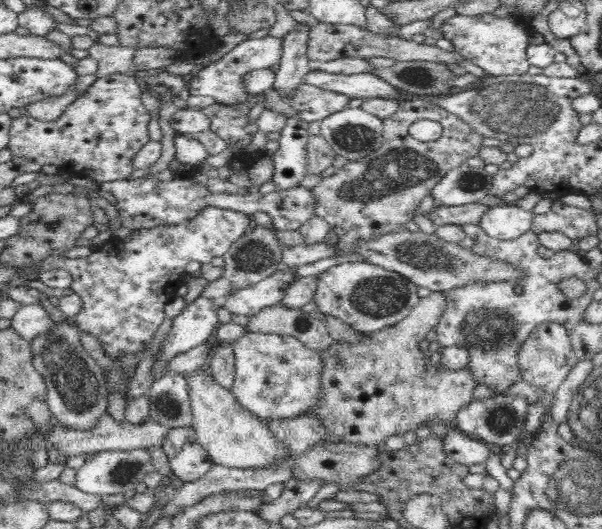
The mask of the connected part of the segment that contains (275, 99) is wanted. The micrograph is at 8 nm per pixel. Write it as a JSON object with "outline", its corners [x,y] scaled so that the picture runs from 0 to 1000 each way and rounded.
{"outline":[[[502,157],[487,181],[463,178],[455,168],[442,176],[447,208],[460,210],[470,219],[493,219],[510,231],[533,231],[556,214],[580,206],[590,187],[558,174],[537,170]]]}

